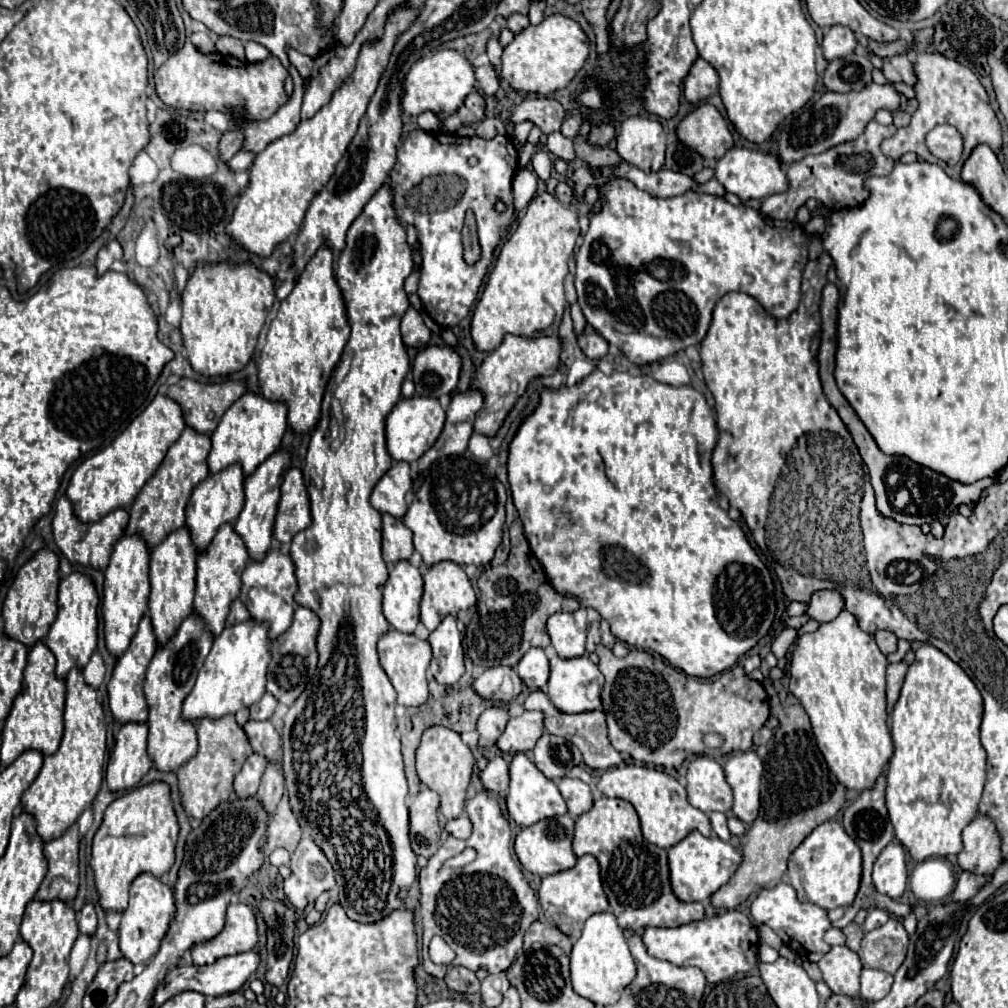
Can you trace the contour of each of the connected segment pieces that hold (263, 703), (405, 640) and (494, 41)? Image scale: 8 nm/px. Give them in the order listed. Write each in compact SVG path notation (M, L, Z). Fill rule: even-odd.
M265 692L263 698L259 702L255 702L255 704L251 704L249 710L251 710L253 720L269 720L273 716L275 708L277 708L277 700L273 698L273 694Z
M389 630L387 634L383 634L377 642L377 652L379 652L379 660L381 666L385 670L385 674L389 676L395 692L397 692L397 704L401 706L419 706L427 700L429 690L427 690L427 678L425 672L429 668L431 662L431 646L427 640L417 638L415 634L405 634L399 630Z
M493 34L491 38L489 38L489 42L487 42L487 56L489 56L489 60L491 60L491 64L499 70L501 68L501 44L499 44L499 36L497 34Z

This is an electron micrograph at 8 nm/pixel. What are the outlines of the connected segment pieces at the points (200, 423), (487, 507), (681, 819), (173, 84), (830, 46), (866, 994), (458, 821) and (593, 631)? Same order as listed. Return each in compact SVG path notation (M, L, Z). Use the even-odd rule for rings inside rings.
M181 378L177 384L173 384L167 390L167 396L177 400L183 408L183 416L187 426L195 428L197 432L203 434L213 434L213 430L217 428L221 416L225 414L225 410L247 390L247 382L245 380L225 380L219 384L205 384L205 382L197 382L191 378Z
M447 456L431 464L403 516L405 526L413 532L415 550L423 556L427 568L441 560L475 566L491 562L505 522L505 498L497 494L495 482L497 478L487 464L465 456Z
M621 764L603 772L597 788L609 798L623 798L631 802L635 812L639 814L643 838L659 848L671 848L679 844L693 830L699 830L703 836L711 836L711 824L707 814L693 808L687 802L685 788L665 772L657 772L633 764Z
M189 40L181 50L177 50L157 72L155 72L155 90L157 96L175 110L191 112L225 112L229 108L245 108L249 120L267 120L271 118L285 102L285 78L287 70L275 56L265 58L263 62L243 62L233 56L223 56L219 52L203 54Z
M831 26L825 30L821 48L823 48L823 56L827 60L833 60L833 58L843 58L843 56L853 54L857 44L859 42L853 30L849 30L847 26Z
M863 968L861 972L861 996L867 1000L879 1000L889 994L893 984L893 976L885 974L883 970Z
M461 814L459 818L449 820L449 822L445 824L445 830L447 830L451 836L459 838L459 840L467 840L469 834L471 834L471 822L469 822L469 818L467 818L465 814Z
M593 622L591 628L589 628L589 634L587 634L587 652L595 652L597 644L601 642L601 634L599 634L599 622Z

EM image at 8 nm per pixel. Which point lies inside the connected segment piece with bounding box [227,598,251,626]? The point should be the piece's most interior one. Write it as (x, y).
(238, 613)

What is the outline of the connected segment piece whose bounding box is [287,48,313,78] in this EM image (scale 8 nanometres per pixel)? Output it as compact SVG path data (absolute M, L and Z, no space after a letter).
M291 48L287 54L289 54L291 64L293 64L293 66L299 70L299 74L301 74L303 78L309 78L311 68L313 68L313 58L307 58L305 54L301 54L301 52L293 50L293 48Z

